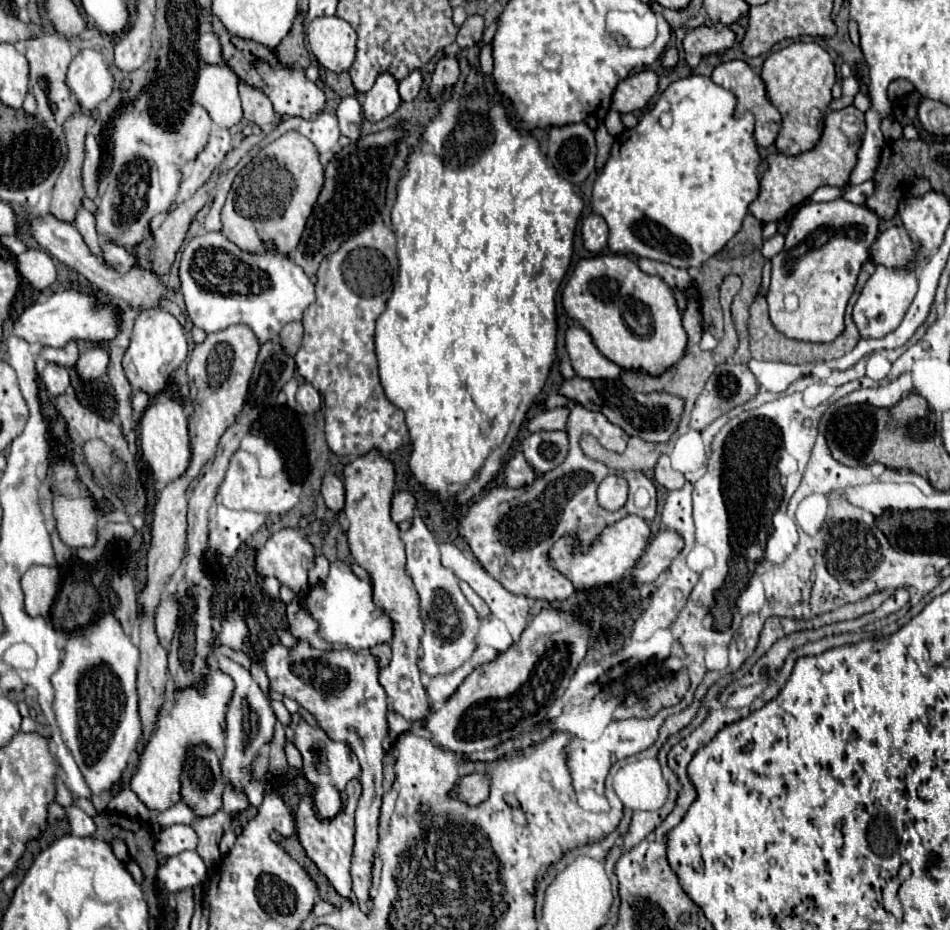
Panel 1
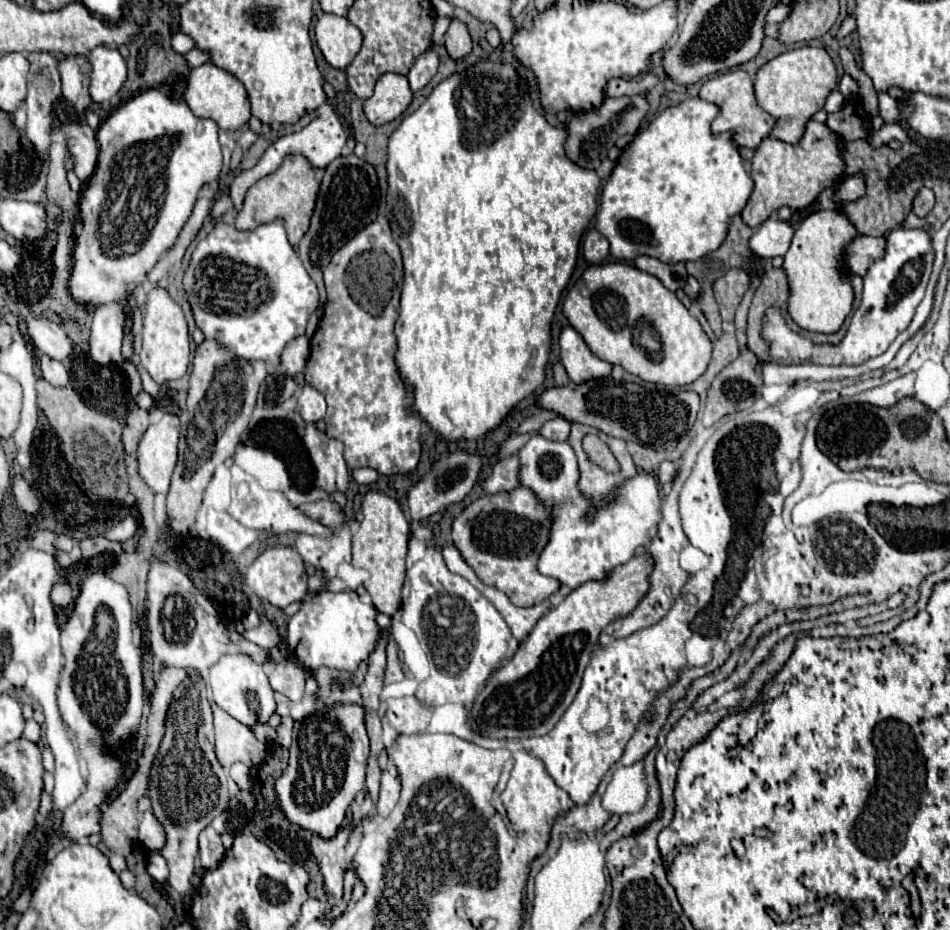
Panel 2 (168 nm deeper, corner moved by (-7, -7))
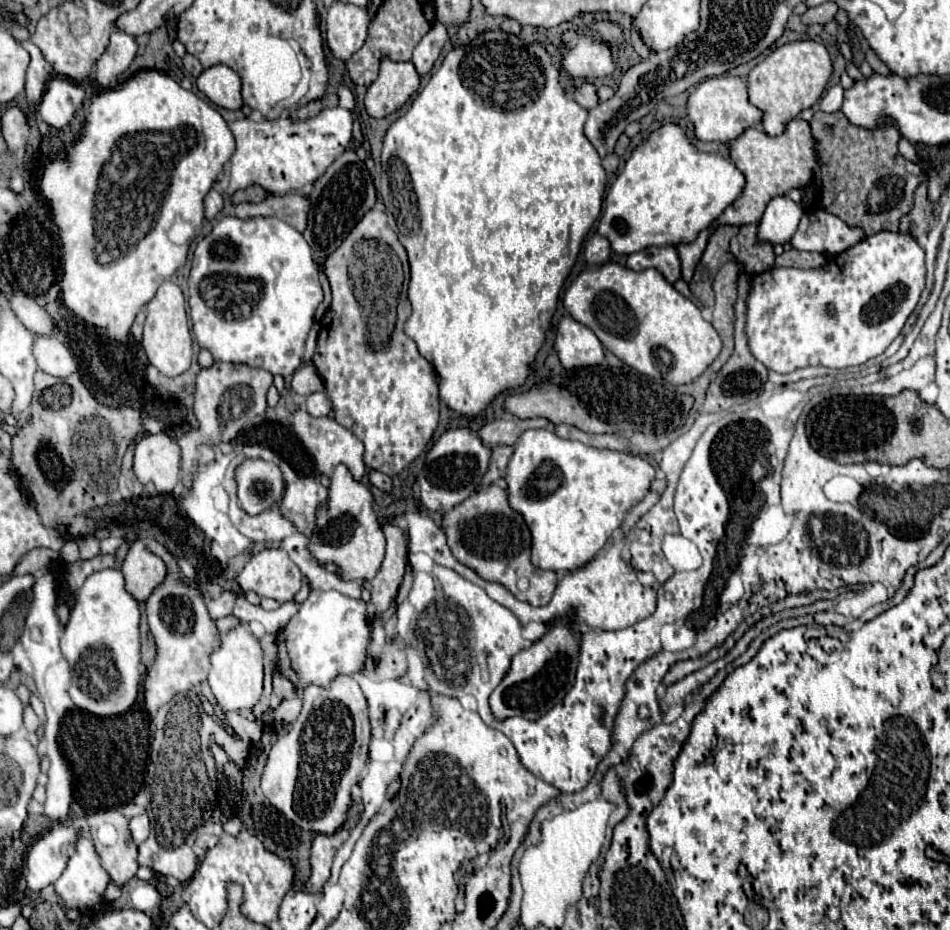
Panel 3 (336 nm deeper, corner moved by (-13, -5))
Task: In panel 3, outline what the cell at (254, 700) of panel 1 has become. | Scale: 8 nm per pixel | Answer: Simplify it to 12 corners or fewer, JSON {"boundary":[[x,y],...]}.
{"boundary":[[247,623],[211,653],[209,687],[223,709],[251,709],[263,653]]}

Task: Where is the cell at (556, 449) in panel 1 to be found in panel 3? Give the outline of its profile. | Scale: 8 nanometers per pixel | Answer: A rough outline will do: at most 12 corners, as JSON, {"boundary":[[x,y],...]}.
{"boundary":[[547,429],[505,473],[531,563],[573,571],[649,493],[653,465]]}

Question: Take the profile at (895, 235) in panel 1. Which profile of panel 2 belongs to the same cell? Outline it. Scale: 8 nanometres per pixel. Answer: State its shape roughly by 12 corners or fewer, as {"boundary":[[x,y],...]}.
{"boundary":[[861,235],[845,253],[845,269],[865,275],[885,255],[883,237]]}

